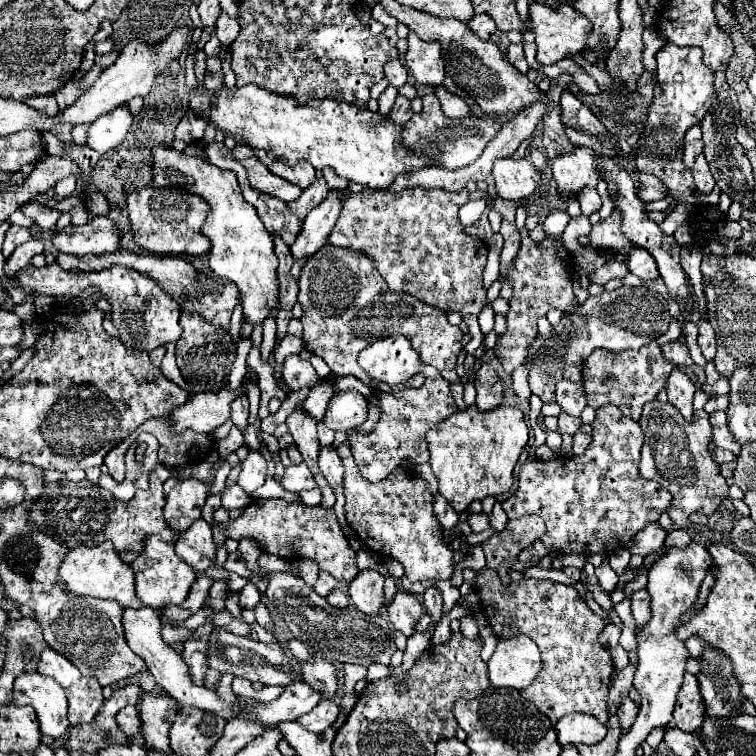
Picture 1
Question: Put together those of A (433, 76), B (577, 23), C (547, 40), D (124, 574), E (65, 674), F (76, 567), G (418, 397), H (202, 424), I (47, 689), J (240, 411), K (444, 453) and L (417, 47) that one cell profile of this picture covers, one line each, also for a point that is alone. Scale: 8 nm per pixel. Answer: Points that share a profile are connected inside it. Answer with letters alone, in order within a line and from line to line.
A L
B C
D F
E
G
H
I
J
K

